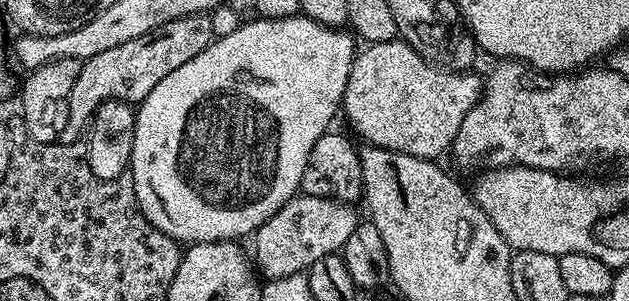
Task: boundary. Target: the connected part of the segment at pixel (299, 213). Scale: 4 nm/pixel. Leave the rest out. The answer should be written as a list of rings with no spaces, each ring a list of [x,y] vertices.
[[[301,193],[290,199],[285,206],[278,208],[278,212],[274,212],[274,216],[270,216],[270,220],[266,220],[256,229],[254,235],[256,258],[254,254],[254,262],[259,273],[268,280],[285,278],[291,274],[307,272],[314,264],[314,260],[322,260],[322,256],[343,251],[346,240],[350,236],[350,232],[354,232],[358,221],[358,215],[352,210],[355,209],[349,203],[338,202],[335,198],[315,198]]]

